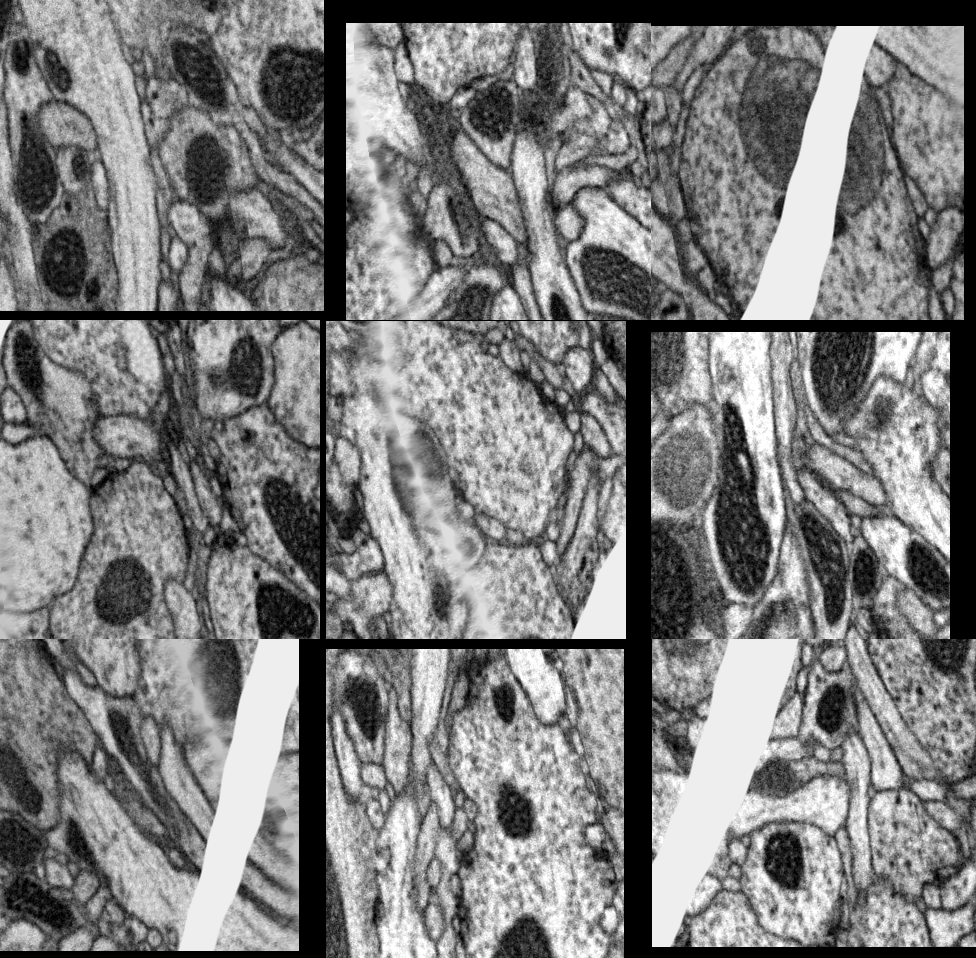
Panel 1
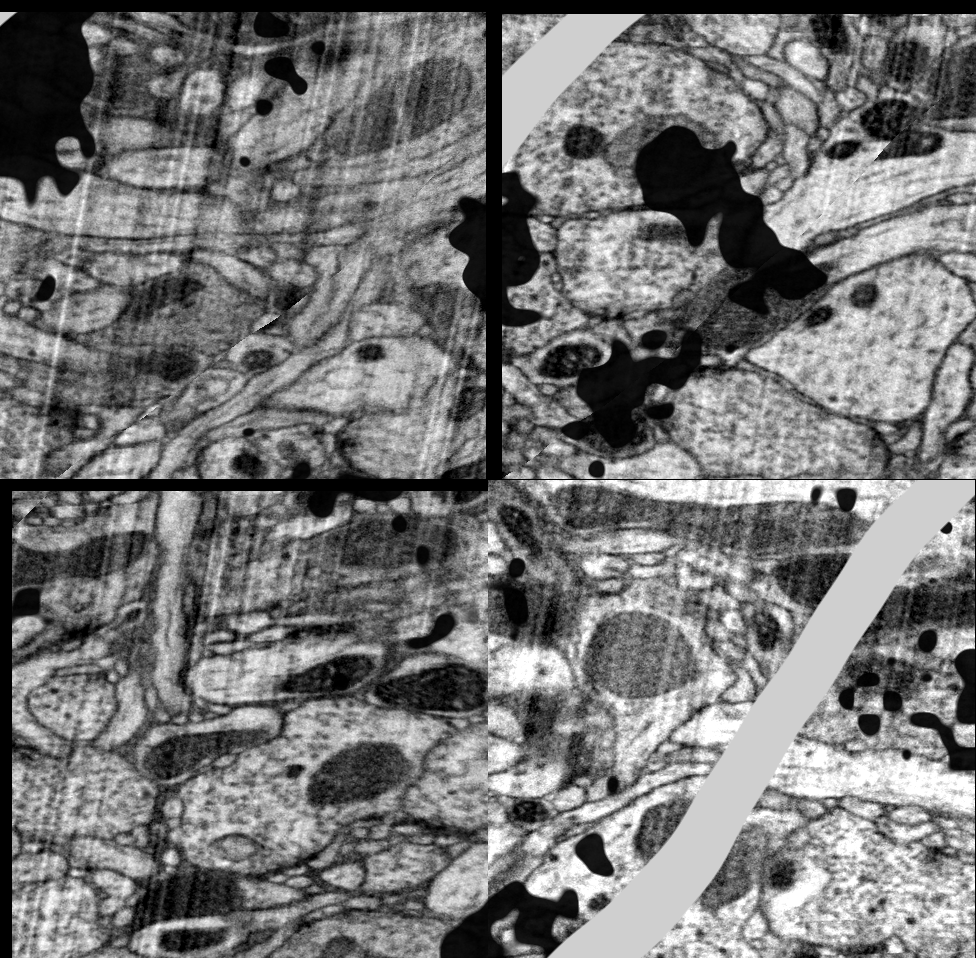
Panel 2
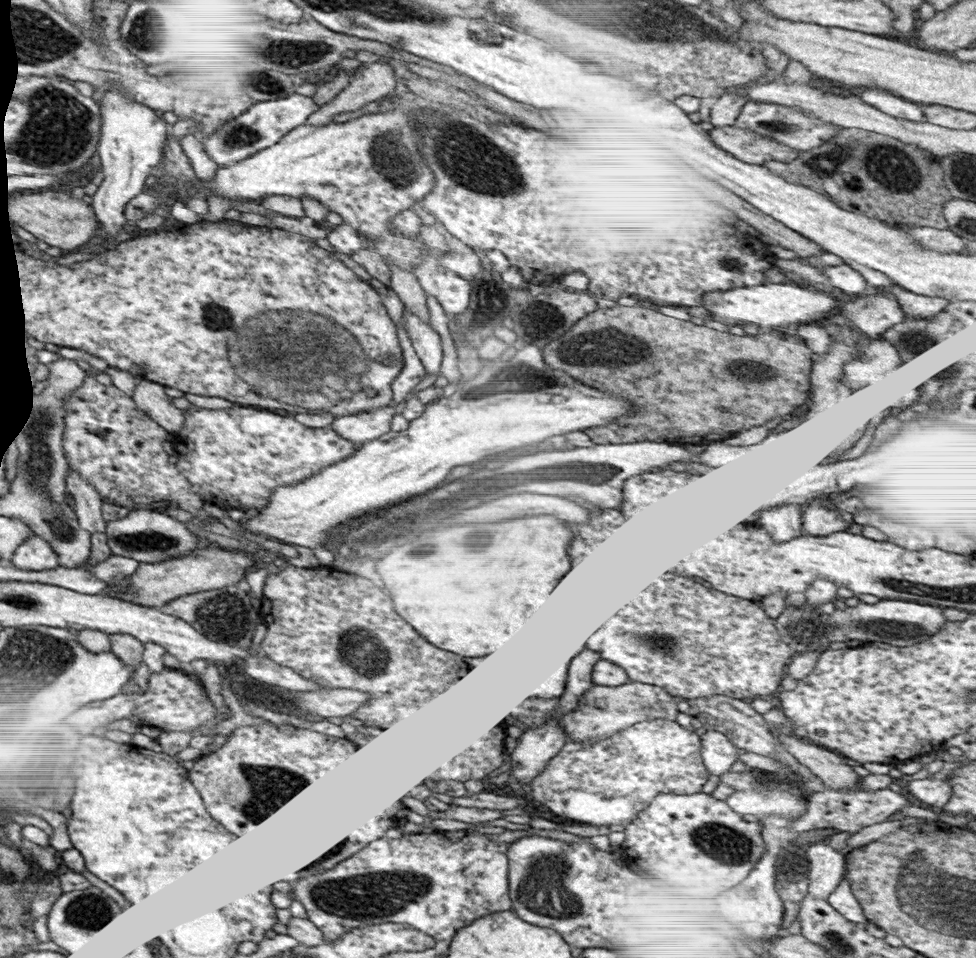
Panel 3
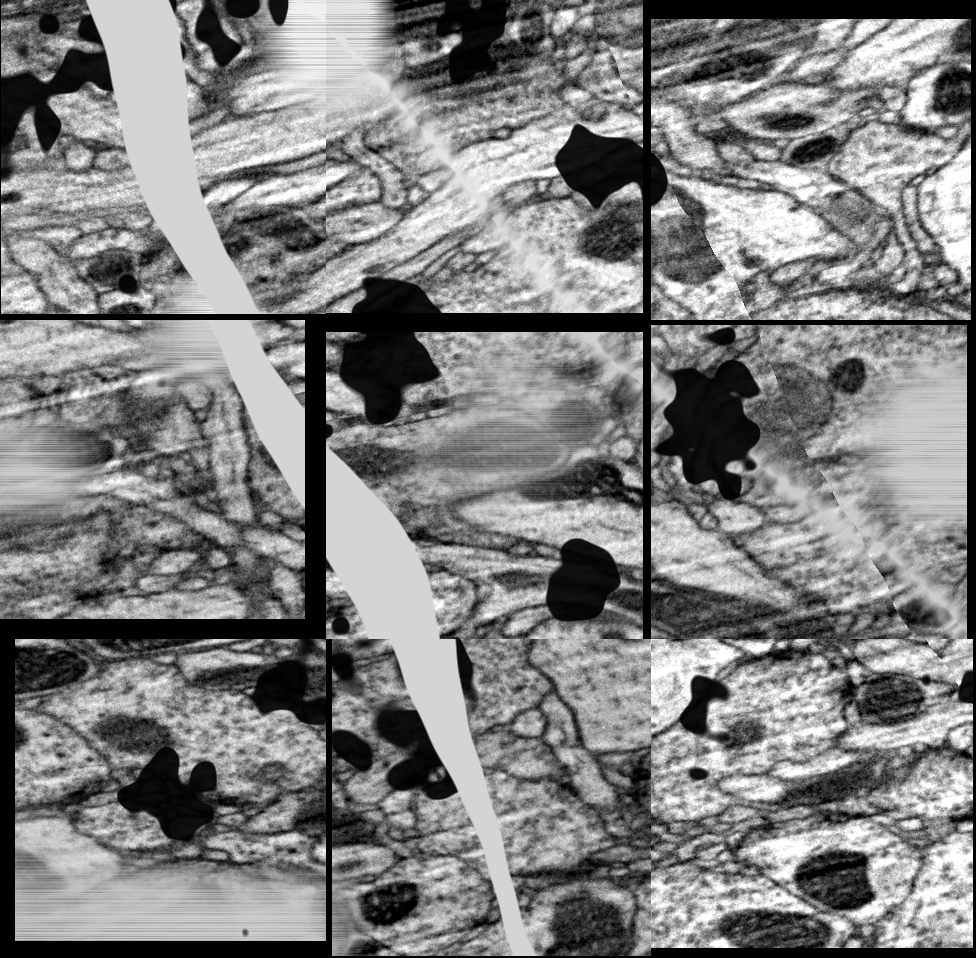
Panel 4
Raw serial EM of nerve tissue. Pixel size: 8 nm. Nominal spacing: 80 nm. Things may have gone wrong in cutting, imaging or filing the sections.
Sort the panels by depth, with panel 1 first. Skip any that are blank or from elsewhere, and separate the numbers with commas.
1, 3, 4, 2

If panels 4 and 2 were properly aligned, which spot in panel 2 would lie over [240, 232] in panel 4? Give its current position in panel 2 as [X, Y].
[197, 295]

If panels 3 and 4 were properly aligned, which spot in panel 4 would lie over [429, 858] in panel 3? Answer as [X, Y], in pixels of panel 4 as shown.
[707, 896]

